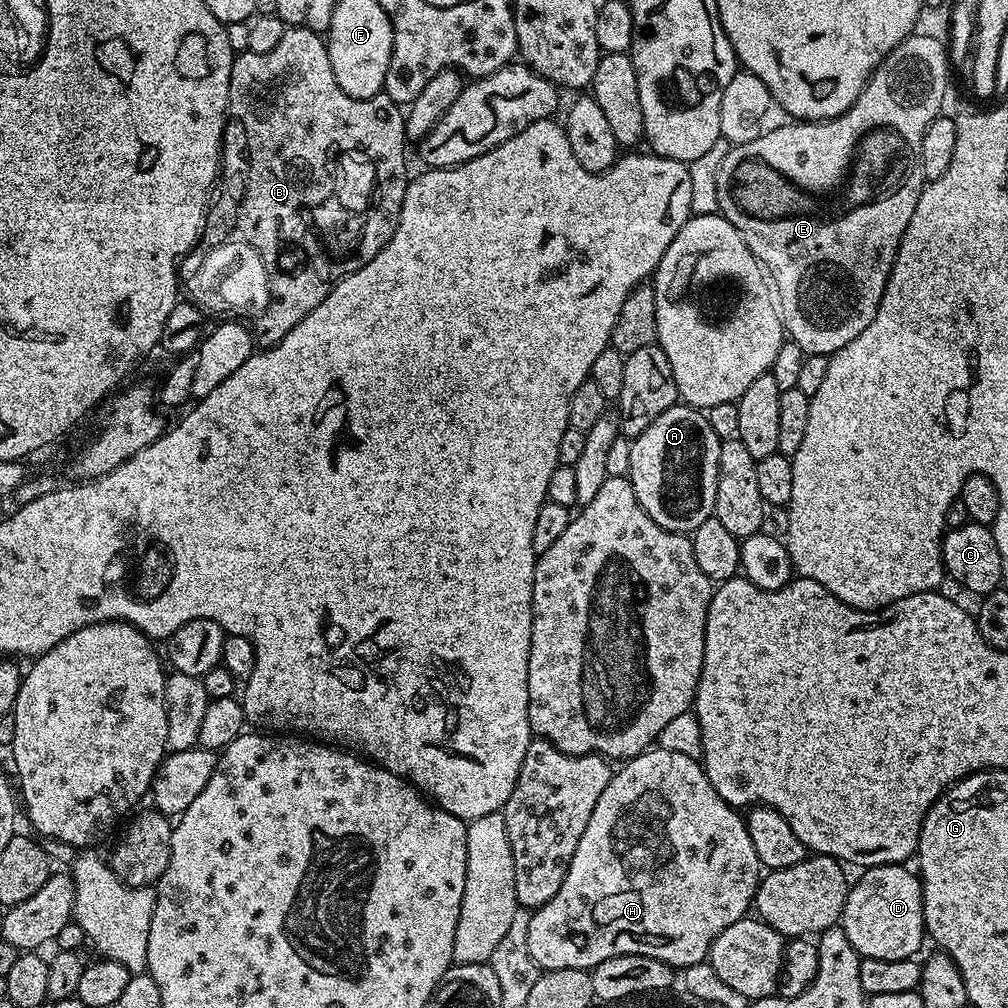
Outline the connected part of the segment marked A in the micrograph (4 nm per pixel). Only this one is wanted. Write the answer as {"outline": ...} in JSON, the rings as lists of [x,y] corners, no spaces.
{"outline":[[[677,402],[670,410],[666,410],[662,414],[658,414],[658,418],[654,418],[654,422],[650,422],[650,426],[646,426],[646,430],[642,430],[642,434],[638,434],[632,440],[630,446],[630,470],[627,478],[632,484],[632,489],[636,495],[636,501],[642,506],[642,510],[646,510],[646,514],[650,514],[650,518],[654,518],[654,522],[658,522],[658,526],[662,526],[671,532],[682,532],[691,534],[695,528],[702,526],[702,522],[706,522],[706,518],[713,515],[716,507],[716,487],[718,486],[718,466],[720,465],[720,437],[714,434],[714,430],[710,430],[710,422],[707,415],[701,409],[693,408],[691,404]]]}

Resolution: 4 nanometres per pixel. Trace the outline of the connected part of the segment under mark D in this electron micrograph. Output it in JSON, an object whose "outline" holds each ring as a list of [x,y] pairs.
{"outline":[[[883,864],[865,868],[849,887],[844,903],[842,927],[850,946],[862,958],[911,960],[926,944],[924,903],[919,875],[904,864]]]}

